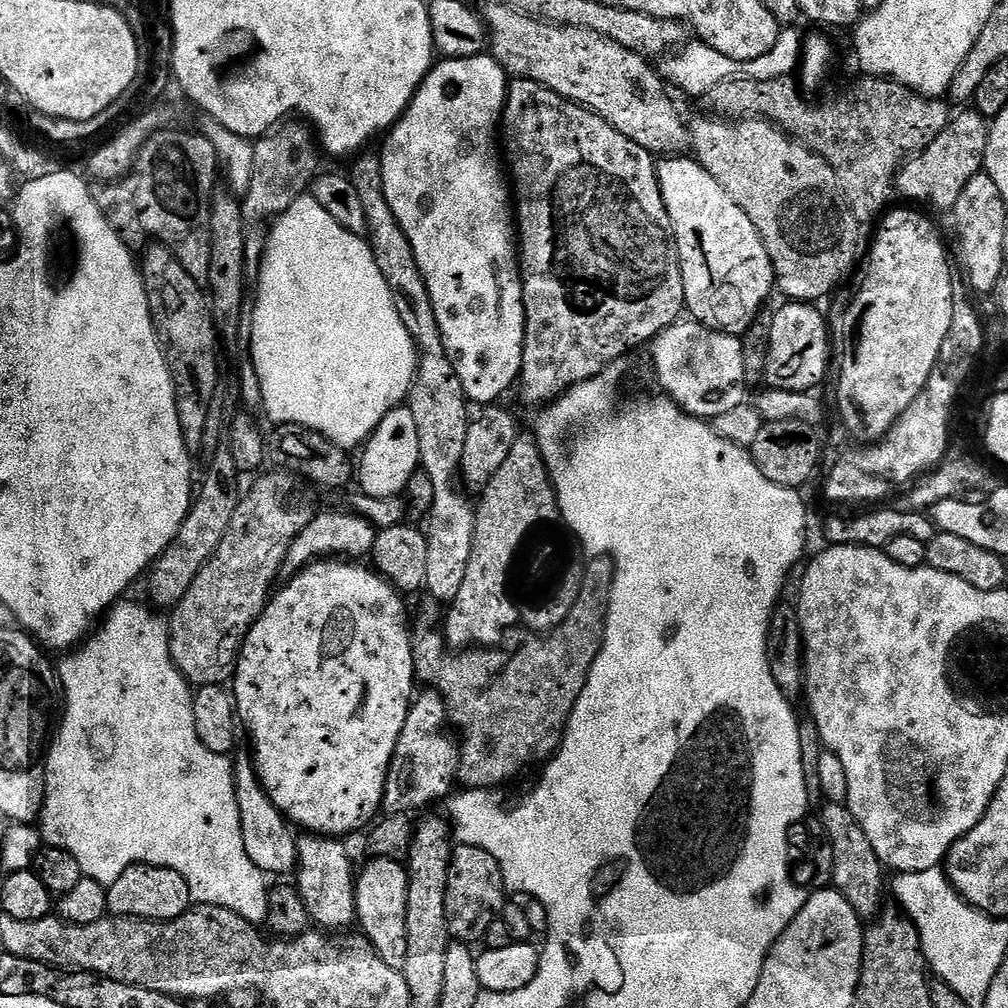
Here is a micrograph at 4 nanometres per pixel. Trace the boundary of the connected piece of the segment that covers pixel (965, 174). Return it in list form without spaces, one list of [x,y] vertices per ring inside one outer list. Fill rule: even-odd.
[[[960,110],[949,119],[946,130],[926,146],[896,174],[894,188],[897,193],[905,196],[905,201],[916,206],[929,204],[932,208],[955,209],[958,197],[962,194],[966,182],[974,178],[984,166],[986,146],[988,145],[989,121],[981,112],[975,110]]]

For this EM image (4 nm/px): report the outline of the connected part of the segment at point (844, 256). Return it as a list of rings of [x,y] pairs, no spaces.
[[[708,114],[703,115],[698,117],[696,121],[691,121],[690,124],[690,148],[693,153],[696,151],[694,153],[695,159],[712,175],[714,182],[718,182],[718,186],[722,186],[722,190],[726,190],[726,194],[730,194],[730,198],[734,198],[734,202],[738,202],[738,206],[742,206],[746,218],[750,218],[750,222],[754,222],[762,242],[766,246],[766,254],[770,254],[770,262],[774,266],[774,274],[776,275],[776,288],[779,291],[784,291],[788,295],[785,297],[792,302],[820,302],[816,300],[830,295],[839,286],[840,279],[855,266],[856,255],[860,252],[862,226],[854,218],[852,206],[844,197],[844,192],[840,188],[840,183],[834,174],[834,170],[816,152],[811,152],[800,141],[793,140],[788,133],[771,124],[769,120],[745,118],[731,121],[727,118],[713,118]]]

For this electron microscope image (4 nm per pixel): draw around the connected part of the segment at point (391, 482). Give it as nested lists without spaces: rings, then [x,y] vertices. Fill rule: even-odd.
[[[407,406],[392,408],[386,418],[375,428],[358,456],[359,491],[370,498],[399,496],[407,489],[410,478],[420,468],[418,425]]]

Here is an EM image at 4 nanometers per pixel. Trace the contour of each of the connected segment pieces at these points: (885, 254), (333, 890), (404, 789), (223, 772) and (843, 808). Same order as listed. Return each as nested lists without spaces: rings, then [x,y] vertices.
[[[912,206],[904,207],[908,208],[893,207],[879,221],[880,229],[872,240],[872,253],[868,256],[868,273],[852,304],[852,312],[856,315],[852,345],[840,364],[840,381],[836,384],[839,419],[847,428],[847,435],[864,446],[883,440],[906,406],[918,398],[938,362],[942,342],[946,342],[950,330],[950,318],[954,318],[954,269],[948,265],[948,252],[940,241],[940,232],[920,213],[923,211]]]
[[[304,834],[296,841],[296,858],[298,861],[298,871],[294,880],[300,890],[302,902],[306,902],[309,921],[317,929],[328,934],[340,934],[357,923],[356,918],[356,876],[354,868],[352,872],[352,860],[348,857],[348,852],[343,848],[339,839],[331,836],[317,836],[315,834]]]
[[[424,690],[413,699],[386,778],[382,808],[387,815],[416,814],[419,808],[428,808],[439,800],[447,801],[453,795],[460,775],[460,741],[451,731],[444,732],[449,724],[448,707],[439,694]]]
[[[124,598],[113,604],[99,627],[79,647],[69,651],[64,661],[59,661],[60,682],[64,685],[64,715],[56,735],[52,737],[46,757],[48,766],[46,794],[44,808],[40,812],[38,821],[43,843],[49,848],[61,848],[66,850],[66,854],[74,854],[78,866],[82,866],[85,877],[99,884],[107,886],[118,882],[118,878],[122,878],[125,870],[135,864],[162,866],[170,870],[178,870],[178,874],[186,878],[186,886],[190,886],[193,905],[222,906],[231,912],[240,913],[240,916],[247,920],[263,921],[266,916],[270,884],[266,882],[268,881],[266,873],[250,860],[246,850],[243,849],[242,818],[239,816],[238,798],[235,796],[233,761],[222,754],[214,754],[214,750],[206,750],[206,746],[202,746],[202,738],[198,738],[198,726],[194,726],[194,702],[192,701],[194,688],[180,673],[170,654],[169,621],[165,617],[163,620],[162,617],[155,616],[160,614],[153,611],[147,603],[135,604],[128,599]]]
[[[825,803],[824,808],[824,832],[827,843],[834,850],[834,878],[832,883],[837,892],[854,906],[861,921],[868,922],[881,915],[884,904],[884,892],[886,896],[886,869],[884,863],[874,854],[874,846],[870,846],[870,838],[866,838],[866,830],[862,830],[860,823],[854,818],[854,814],[848,809],[847,803]]]

